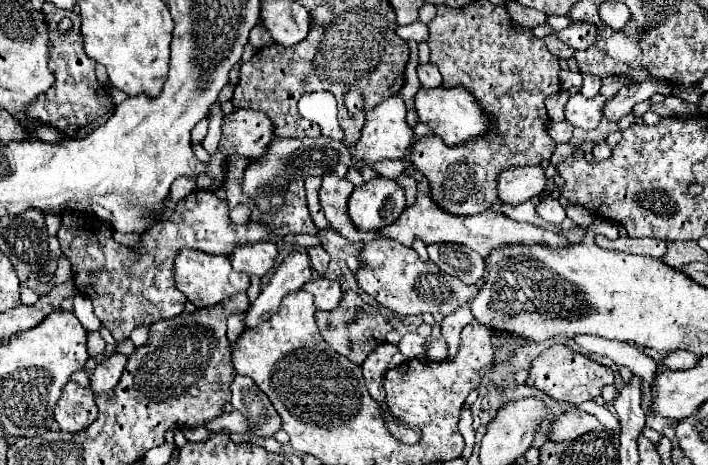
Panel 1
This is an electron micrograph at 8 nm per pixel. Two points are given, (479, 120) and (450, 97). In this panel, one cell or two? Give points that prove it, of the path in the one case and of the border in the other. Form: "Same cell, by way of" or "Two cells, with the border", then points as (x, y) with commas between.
Same cell, by way of (465, 119)

